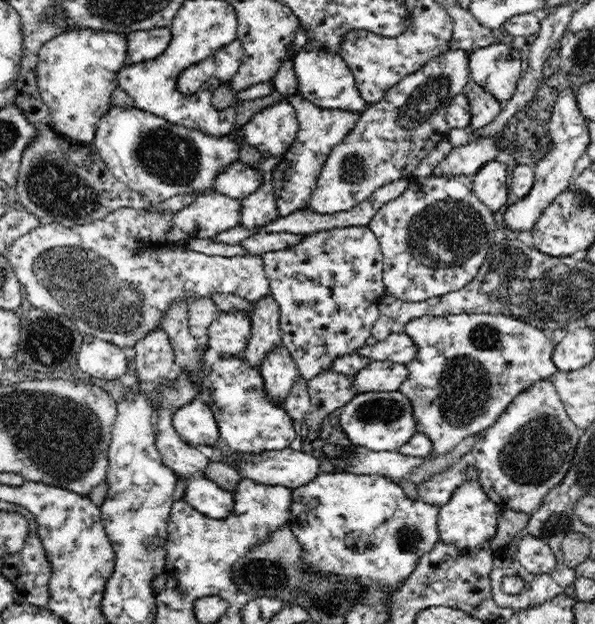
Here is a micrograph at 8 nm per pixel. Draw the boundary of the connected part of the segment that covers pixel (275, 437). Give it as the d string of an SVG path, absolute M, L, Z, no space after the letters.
M243 356L220 358L210 367L210 387L214 404L218 406L215 420L219 429L216 446L199 445L197 448L212 462L224 462L232 467L239 466L238 459L244 454L262 454L265 451L278 451L289 447L296 439L294 421L284 406L274 405L266 395L264 380L258 367L250 367Z

